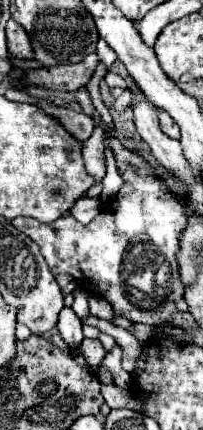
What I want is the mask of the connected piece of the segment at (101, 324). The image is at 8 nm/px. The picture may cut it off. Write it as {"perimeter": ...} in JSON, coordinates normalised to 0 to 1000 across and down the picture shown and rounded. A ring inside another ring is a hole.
{"perimeter":[[[453,733],[399,742],[409,756],[468,758],[493,765],[493,772],[552,781],[601,809],[601,856],[645,867],[670,849],[680,828],[700,821],[700,805],[685,793],[635,770],[606,763],[562,758],[547,749],[483,742]]]}

